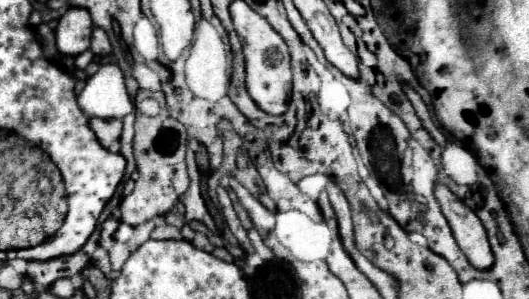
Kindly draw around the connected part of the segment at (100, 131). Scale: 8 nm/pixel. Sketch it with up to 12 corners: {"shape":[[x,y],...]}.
{"shape":[[90,119],[98,141],[108,149],[120,139],[120,119]]}

